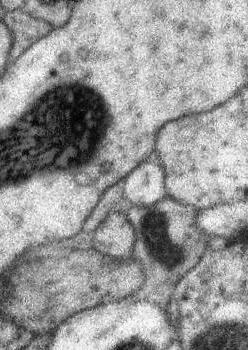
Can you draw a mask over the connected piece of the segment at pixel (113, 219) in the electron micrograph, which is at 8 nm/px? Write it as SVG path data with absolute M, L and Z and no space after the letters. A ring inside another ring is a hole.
M115 212L107 216L94 230L87 246L105 257L127 261L133 258L134 242L133 226L129 224L125 214Z

